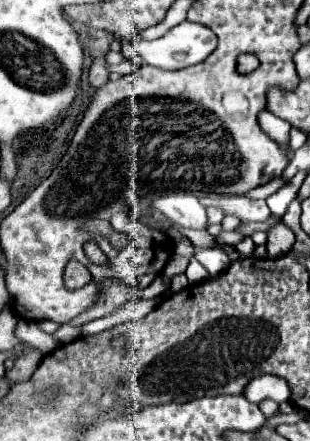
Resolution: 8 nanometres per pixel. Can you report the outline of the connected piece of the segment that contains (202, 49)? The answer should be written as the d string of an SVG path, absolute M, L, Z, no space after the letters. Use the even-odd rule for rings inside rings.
M182 21L170 33L156 41L136 45L136 53L144 63L158 69L184 69L204 61L216 49L216 35L192 21Z

